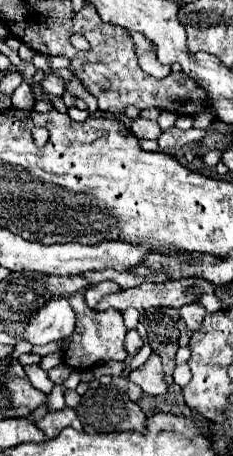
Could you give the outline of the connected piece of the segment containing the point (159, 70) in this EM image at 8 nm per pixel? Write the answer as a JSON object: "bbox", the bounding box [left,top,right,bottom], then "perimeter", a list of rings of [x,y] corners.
{"bbox":[131,33,171,77],"perimeter":[[[131,33],[133,43],[137,47],[137,59],[139,59],[139,67],[153,77],[167,77],[171,73],[171,67],[167,65],[159,65],[157,57],[155,57],[155,49],[151,45],[151,41],[147,41],[143,35],[139,33]]]}

